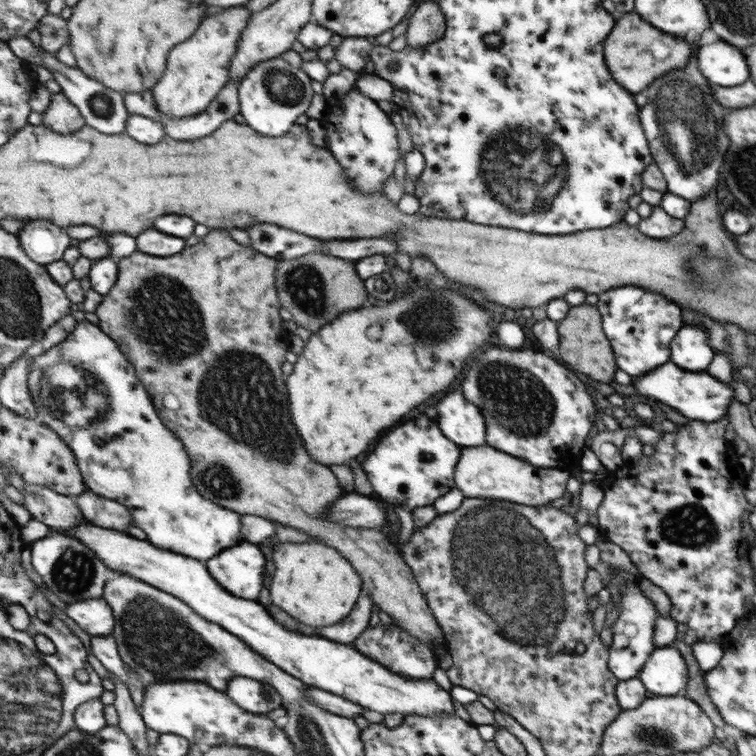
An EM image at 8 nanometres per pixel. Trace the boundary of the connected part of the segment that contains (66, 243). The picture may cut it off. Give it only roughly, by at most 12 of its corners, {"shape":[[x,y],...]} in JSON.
{"shape":[[49,220],[29,221],[17,236],[32,260],[63,260],[69,234]]}

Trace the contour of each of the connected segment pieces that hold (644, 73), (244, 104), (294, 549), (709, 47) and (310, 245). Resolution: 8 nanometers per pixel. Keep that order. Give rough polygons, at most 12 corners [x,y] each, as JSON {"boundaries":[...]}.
{"boundaries":[[[633,12],[604,42],[612,77],[634,95],[684,67],[688,42]],[[281,57],[240,82],[245,122],[268,137],[297,125],[310,78]],[[281,544],[271,600],[333,626],[362,592],[323,544]],[[725,41],[698,47],[698,69],[711,85],[749,80],[745,57]],[[260,222],[251,247],[277,260],[319,253],[319,238]]]}

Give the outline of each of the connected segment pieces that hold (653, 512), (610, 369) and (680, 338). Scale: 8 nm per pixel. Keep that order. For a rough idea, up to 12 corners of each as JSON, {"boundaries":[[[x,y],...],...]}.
{"boundaries":[[[728,416],[661,430],[595,527],[697,640],[755,597]],[[593,305],[569,308],[556,353],[577,372],[611,382],[616,360]],[[683,324],[671,342],[672,363],[705,371],[714,356],[708,330]]]}

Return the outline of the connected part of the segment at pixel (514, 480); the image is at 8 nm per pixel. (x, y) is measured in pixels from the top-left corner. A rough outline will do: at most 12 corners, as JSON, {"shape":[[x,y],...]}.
{"shape":[[487,445],[461,447],[464,498],[523,506],[561,498],[570,472]]}

